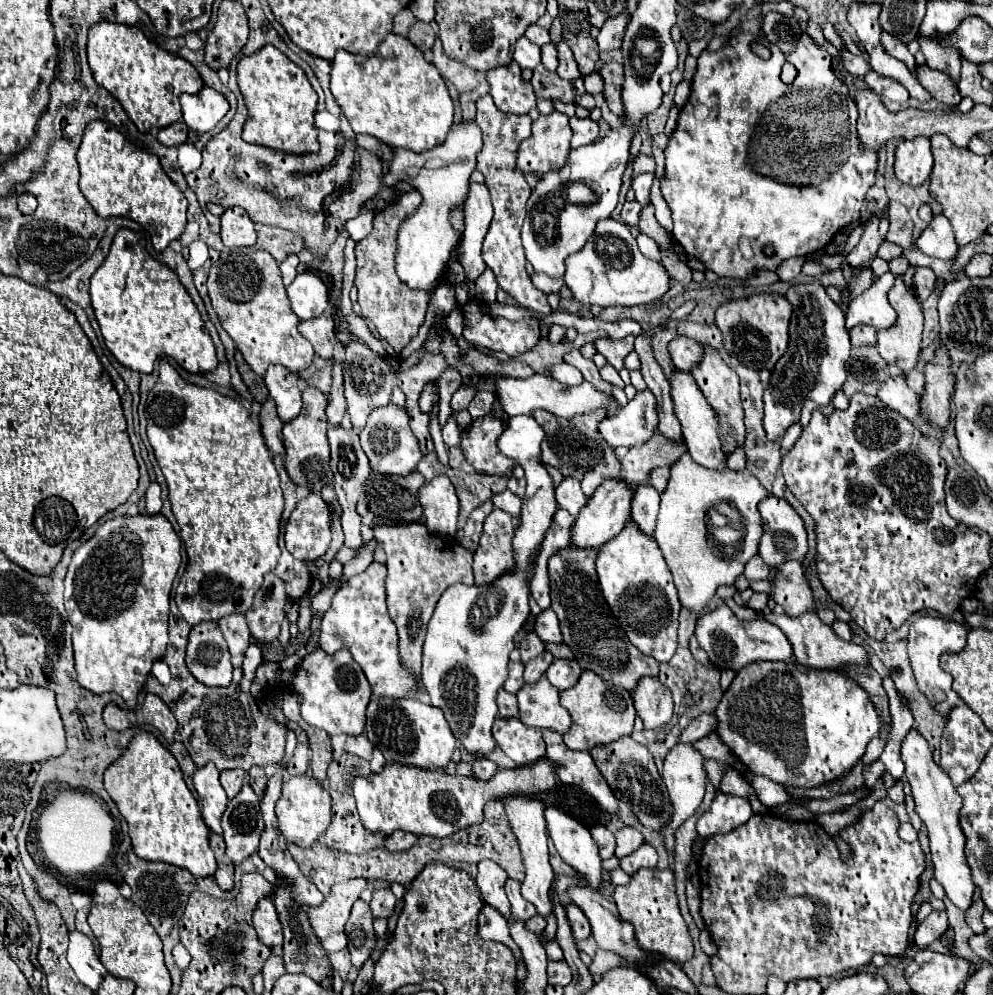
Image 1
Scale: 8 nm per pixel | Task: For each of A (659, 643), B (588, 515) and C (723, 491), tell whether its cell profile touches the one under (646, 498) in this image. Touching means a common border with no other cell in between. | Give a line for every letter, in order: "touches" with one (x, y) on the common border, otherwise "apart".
A: touches (639, 529)
B: touches (631, 504)
C: touches (658, 513)

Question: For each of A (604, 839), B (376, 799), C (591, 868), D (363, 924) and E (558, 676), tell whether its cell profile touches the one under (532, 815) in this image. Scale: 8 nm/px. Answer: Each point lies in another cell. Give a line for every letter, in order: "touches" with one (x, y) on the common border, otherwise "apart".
A: apart
B: touches (516, 793)
C: touches (546, 826)
D: apart
E: apart

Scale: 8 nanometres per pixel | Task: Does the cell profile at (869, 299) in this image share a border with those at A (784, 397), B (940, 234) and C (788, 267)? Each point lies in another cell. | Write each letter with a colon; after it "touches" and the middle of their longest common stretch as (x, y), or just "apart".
A: touches (845, 319)
B: apart
C: apart

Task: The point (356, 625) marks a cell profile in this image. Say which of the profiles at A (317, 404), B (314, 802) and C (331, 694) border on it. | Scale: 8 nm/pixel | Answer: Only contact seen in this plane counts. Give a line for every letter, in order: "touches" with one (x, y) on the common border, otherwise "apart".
A: apart
B: apart
C: touches (354, 661)

